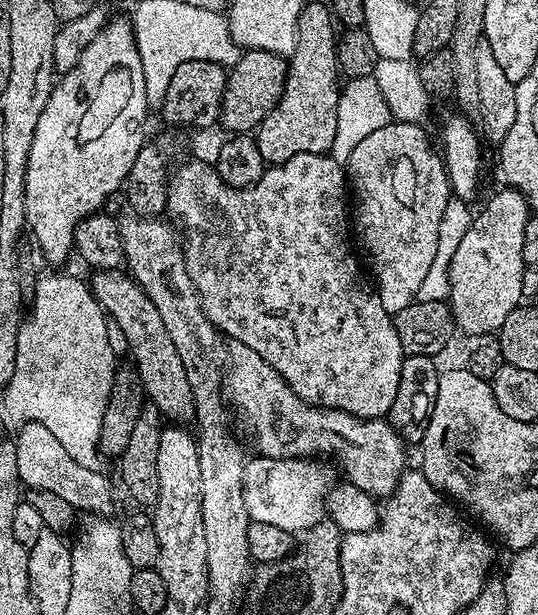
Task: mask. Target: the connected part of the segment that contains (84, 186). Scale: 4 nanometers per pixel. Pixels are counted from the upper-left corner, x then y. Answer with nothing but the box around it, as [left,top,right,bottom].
[24,19,150,265]

